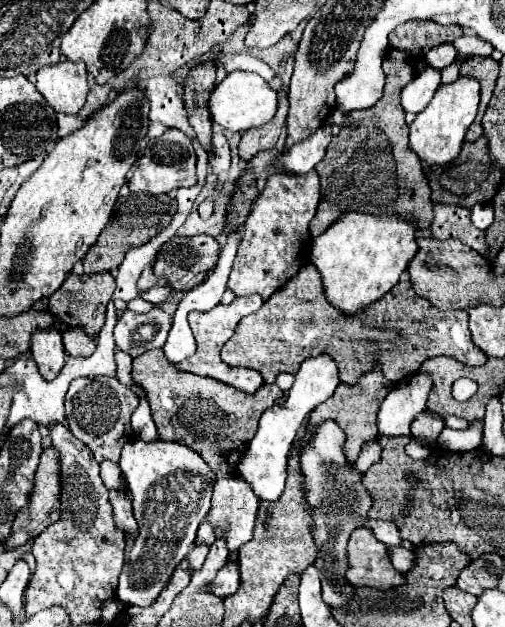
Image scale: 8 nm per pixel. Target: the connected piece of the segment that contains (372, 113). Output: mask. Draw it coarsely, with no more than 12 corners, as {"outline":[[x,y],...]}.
{"outline":[[384,59],[382,99],[352,111],[316,165],[310,235],[344,211],[432,223],[400,89],[412,59]]}

